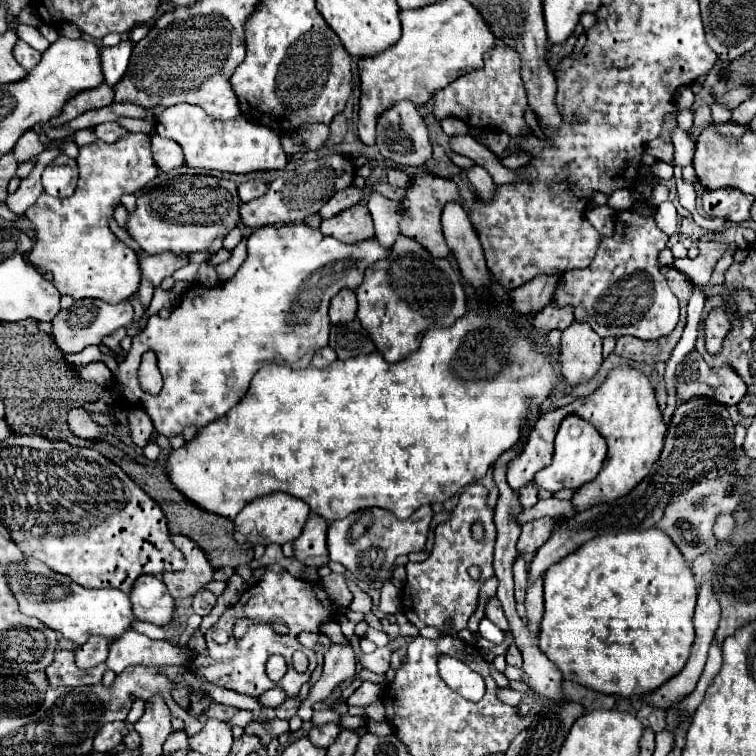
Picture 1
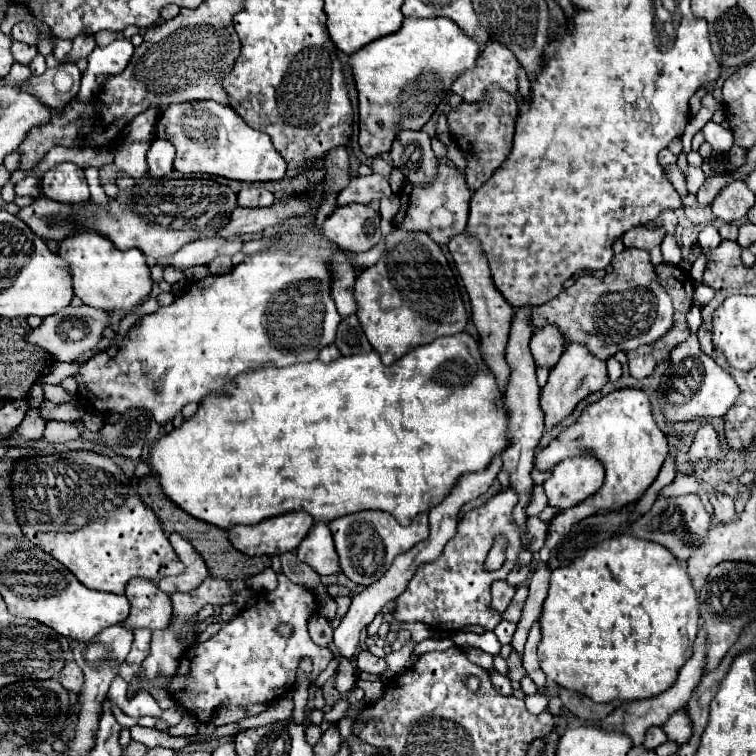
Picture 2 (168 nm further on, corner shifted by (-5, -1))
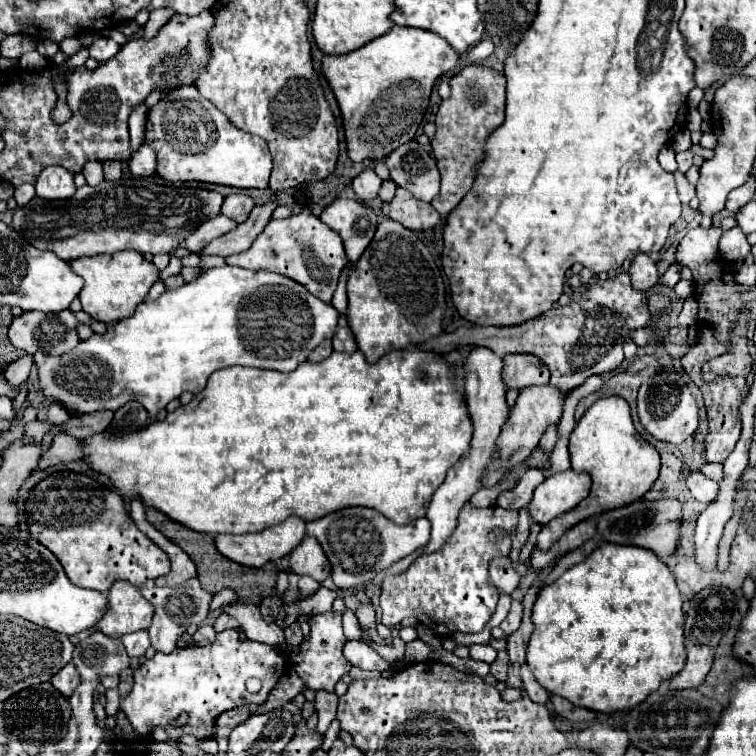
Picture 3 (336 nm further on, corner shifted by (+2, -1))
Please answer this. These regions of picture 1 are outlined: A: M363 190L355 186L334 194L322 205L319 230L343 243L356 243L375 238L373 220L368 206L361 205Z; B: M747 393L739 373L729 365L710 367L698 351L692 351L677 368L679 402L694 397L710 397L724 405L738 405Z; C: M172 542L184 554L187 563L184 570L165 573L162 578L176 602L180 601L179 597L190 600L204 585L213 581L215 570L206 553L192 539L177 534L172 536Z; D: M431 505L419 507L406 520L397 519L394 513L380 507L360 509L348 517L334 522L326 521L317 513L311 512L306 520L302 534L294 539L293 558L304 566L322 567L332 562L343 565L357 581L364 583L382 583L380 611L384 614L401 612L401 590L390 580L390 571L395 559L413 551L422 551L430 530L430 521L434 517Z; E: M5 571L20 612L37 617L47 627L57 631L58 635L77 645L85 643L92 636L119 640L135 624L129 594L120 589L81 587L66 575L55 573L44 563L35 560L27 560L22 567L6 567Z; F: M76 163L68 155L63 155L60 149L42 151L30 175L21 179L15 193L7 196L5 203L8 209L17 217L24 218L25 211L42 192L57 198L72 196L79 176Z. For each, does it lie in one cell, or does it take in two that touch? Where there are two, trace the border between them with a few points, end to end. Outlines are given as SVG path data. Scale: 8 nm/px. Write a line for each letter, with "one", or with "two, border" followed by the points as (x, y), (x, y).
A: two, border (359, 202), (341, 210), (323, 220)
B: one
C: one
D: two, border (329, 522), (326, 531), (326, 548), (329, 559)
E: one
F: two, border (61, 152), (44, 167), (40, 174), (40, 181), (44, 191)

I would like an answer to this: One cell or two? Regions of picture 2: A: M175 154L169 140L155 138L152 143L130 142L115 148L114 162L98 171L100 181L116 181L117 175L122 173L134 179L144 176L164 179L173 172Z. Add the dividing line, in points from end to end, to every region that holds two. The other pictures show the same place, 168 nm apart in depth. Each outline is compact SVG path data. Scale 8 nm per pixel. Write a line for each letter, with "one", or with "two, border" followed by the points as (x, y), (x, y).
A: two, border (150, 143), (145, 155), (148, 175)

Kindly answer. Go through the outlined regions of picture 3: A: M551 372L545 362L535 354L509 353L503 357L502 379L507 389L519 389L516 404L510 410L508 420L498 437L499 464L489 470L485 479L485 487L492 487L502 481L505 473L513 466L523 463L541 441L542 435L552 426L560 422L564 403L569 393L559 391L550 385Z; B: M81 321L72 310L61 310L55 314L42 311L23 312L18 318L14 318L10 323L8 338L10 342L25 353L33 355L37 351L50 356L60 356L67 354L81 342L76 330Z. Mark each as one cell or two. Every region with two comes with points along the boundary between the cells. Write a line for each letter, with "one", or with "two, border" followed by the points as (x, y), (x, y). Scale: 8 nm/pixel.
A: two, border (548, 383), (528, 385), (520, 391)
B: one

